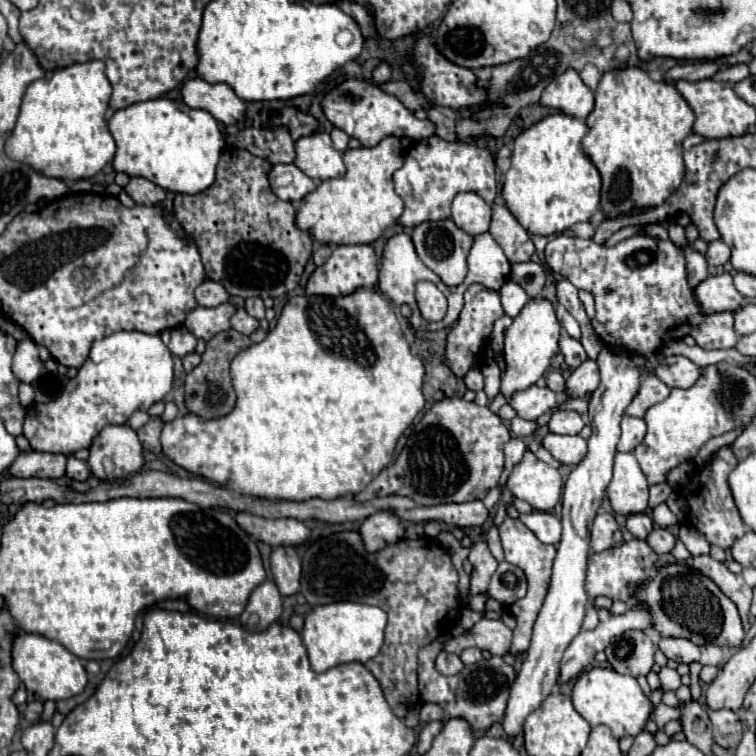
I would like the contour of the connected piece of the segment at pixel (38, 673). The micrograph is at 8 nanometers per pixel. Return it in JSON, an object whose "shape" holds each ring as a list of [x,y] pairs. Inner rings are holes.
{"shape":[[[19,631],[19,635],[15,637],[15,641],[13,641],[13,669],[17,671],[19,679],[27,687],[27,691],[37,695],[43,701],[69,699],[73,695],[79,695],[87,685],[87,673],[83,669],[83,661],[79,657],[75,657],[73,653],[69,653],[57,641],[49,641],[35,633]]]}

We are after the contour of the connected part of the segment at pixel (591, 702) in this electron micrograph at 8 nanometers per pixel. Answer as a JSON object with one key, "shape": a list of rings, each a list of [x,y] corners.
{"shape":[[[595,667],[591,671],[585,671],[579,675],[579,679],[573,685],[573,705],[575,711],[591,725],[607,725],[613,733],[613,737],[621,739],[625,735],[639,735],[647,721],[653,715],[653,703],[651,699],[643,693],[635,677],[629,675],[619,675],[613,669],[603,669]]]}

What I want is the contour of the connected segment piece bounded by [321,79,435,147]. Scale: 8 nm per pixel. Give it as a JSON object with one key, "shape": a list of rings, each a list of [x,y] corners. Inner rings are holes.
{"shape":[[[347,79],[343,85],[335,87],[331,93],[323,99],[323,113],[327,119],[343,129],[349,137],[355,137],[361,141],[363,147],[375,147],[379,141],[383,141],[389,135],[395,137],[409,137],[409,139],[425,139],[431,137],[435,127],[431,121],[419,121],[413,111],[409,111],[395,95],[389,95],[381,91],[377,85],[371,85],[363,79]]]}

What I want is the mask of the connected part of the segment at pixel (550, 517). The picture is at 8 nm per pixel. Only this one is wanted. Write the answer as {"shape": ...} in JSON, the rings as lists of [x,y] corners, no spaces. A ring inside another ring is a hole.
{"shape":[[[533,511],[527,515],[519,517],[533,533],[539,541],[549,543],[549,545],[557,545],[561,539],[561,521],[553,515],[553,513],[545,513],[545,511]]]}

